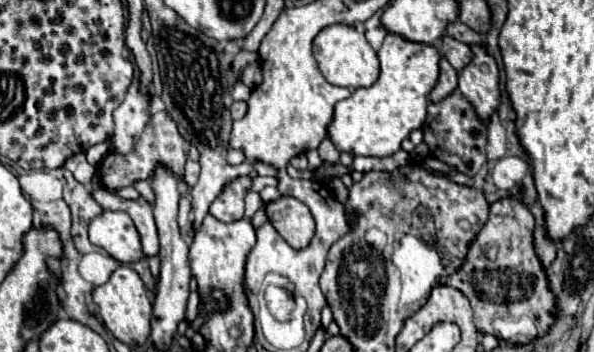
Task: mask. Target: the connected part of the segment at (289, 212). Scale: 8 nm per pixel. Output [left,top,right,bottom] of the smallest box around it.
[267,196,315,248]

